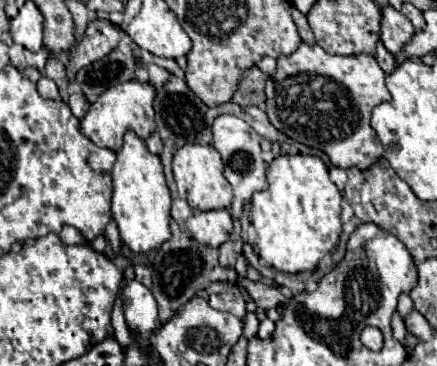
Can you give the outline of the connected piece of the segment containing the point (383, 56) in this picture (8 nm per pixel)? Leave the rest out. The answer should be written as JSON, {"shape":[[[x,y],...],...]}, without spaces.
{"shape":[[[378,44],[378,46],[376,46],[376,60],[378,60],[380,68],[382,68],[386,74],[394,72],[394,68],[396,68],[396,64],[394,64],[394,56],[384,48],[384,44]]]}

